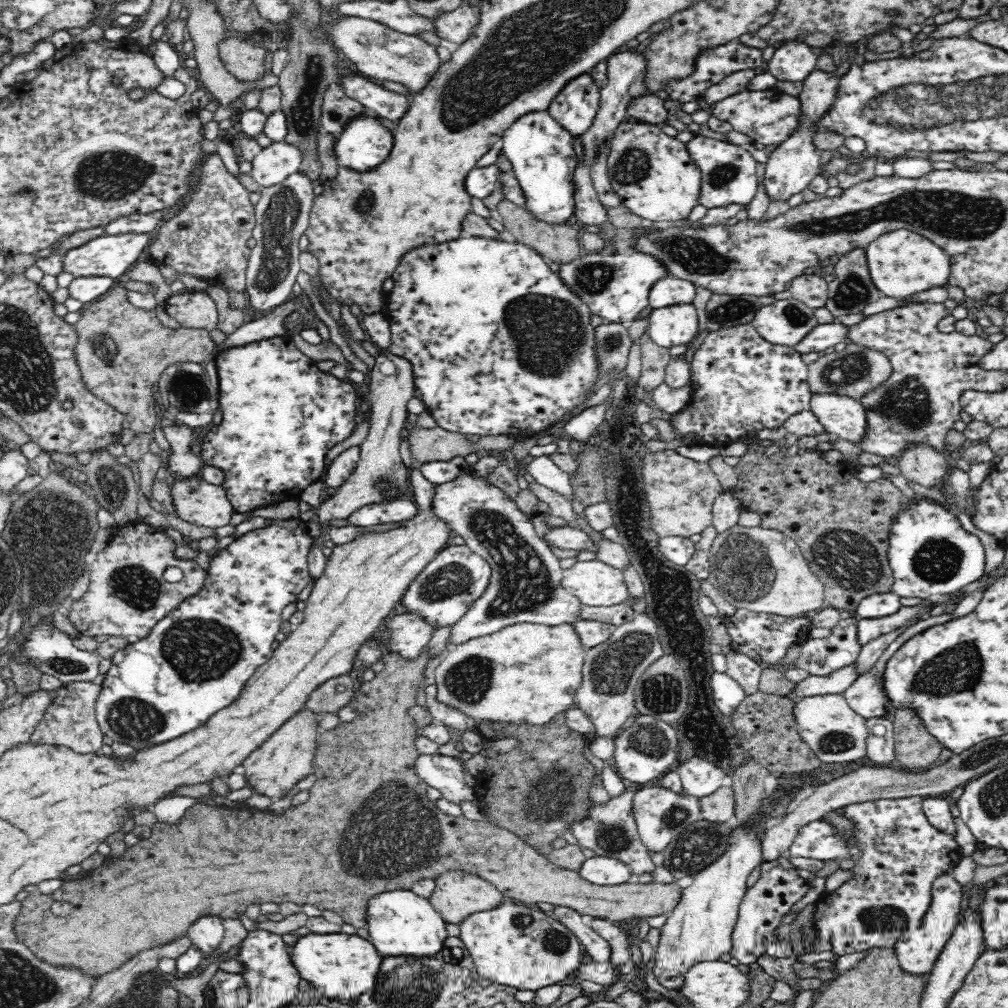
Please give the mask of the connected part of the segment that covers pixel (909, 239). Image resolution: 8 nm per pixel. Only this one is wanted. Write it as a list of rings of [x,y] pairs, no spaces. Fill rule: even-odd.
[[[906,229],[885,232],[870,242],[865,251],[872,281],[883,296],[901,299],[933,286],[947,285],[950,266],[948,255],[917,232]]]

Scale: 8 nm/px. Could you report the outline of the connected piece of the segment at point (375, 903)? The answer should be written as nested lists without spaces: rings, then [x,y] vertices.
[[[411,890],[380,892],[368,900],[366,926],[370,933],[369,942],[380,956],[432,956],[444,949],[448,938],[443,917],[431,902]]]

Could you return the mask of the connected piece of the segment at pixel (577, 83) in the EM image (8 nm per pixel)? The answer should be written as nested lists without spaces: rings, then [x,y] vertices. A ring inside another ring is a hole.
[[[584,72],[562,87],[548,111],[572,136],[582,135],[592,126],[600,108],[600,90],[592,73]]]

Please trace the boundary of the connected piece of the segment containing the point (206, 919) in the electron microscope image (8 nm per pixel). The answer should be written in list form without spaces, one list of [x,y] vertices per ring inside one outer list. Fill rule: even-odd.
[[[202,916],[190,928],[188,937],[192,945],[198,946],[205,955],[211,954],[216,946],[225,938],[223,919],[220,916]]]

